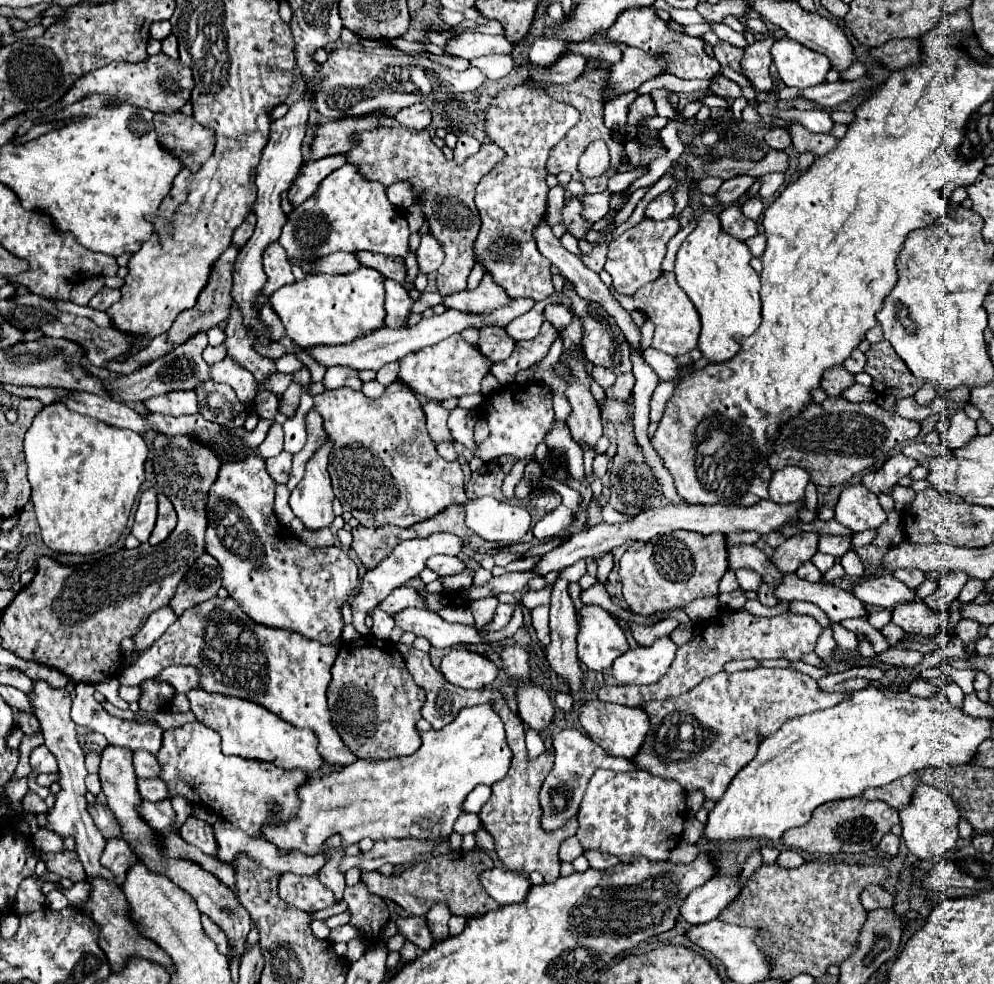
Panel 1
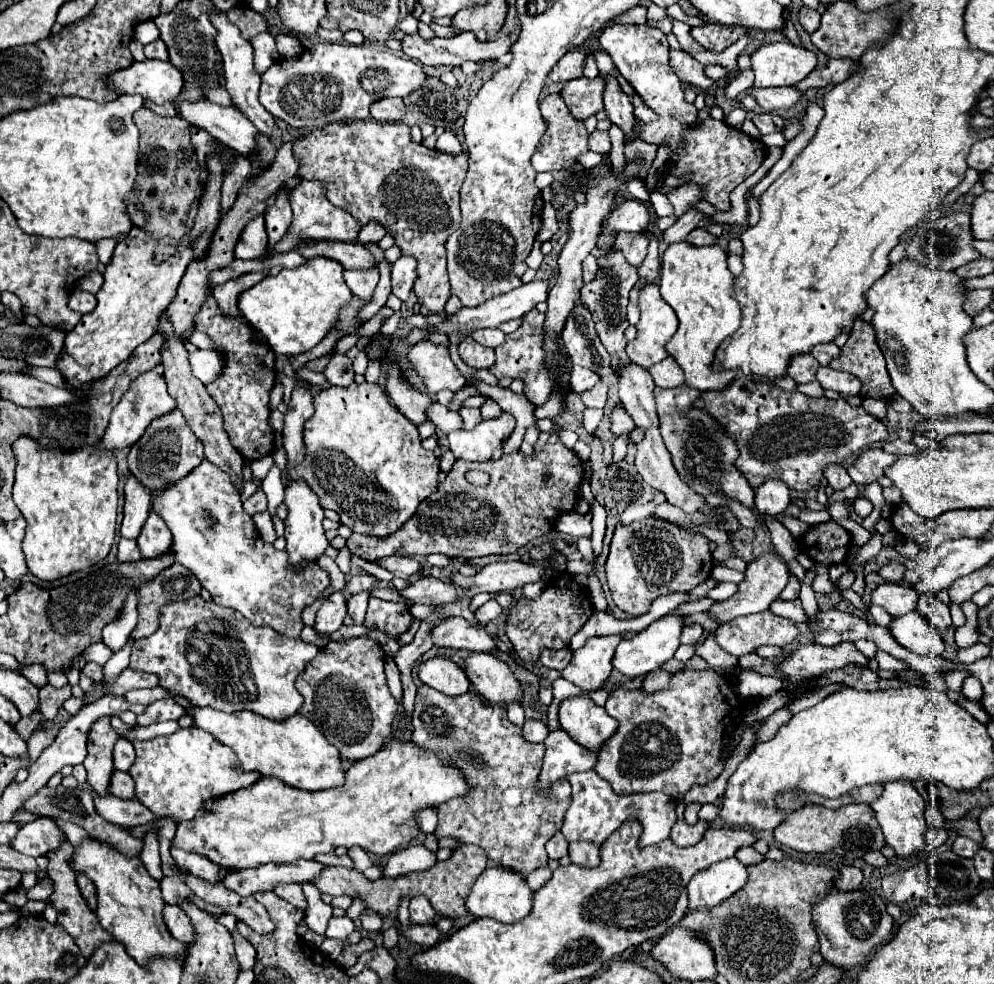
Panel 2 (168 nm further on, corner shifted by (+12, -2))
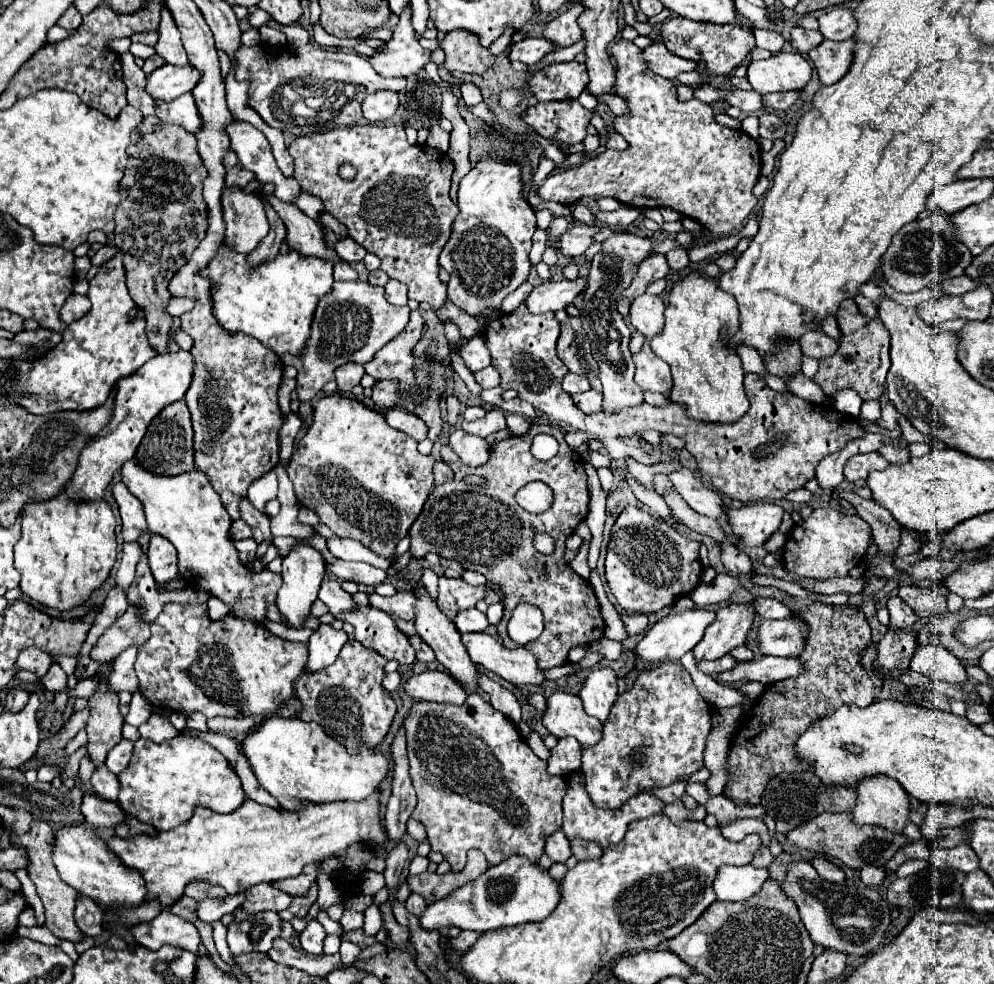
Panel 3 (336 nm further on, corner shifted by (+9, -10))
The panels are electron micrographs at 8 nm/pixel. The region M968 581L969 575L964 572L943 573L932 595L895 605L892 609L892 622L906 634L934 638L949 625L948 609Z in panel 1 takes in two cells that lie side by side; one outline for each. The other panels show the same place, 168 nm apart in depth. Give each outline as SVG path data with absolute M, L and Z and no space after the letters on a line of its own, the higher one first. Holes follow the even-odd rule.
M947 572L941 575L936 591L921 599L928 609L937 613L947 613L953 601L964 585L969 581L969 575L964 572Z
M905 601L892 609L892 622L906 634L935 637L949 625L949 613L937 613L928 609L923 601Z

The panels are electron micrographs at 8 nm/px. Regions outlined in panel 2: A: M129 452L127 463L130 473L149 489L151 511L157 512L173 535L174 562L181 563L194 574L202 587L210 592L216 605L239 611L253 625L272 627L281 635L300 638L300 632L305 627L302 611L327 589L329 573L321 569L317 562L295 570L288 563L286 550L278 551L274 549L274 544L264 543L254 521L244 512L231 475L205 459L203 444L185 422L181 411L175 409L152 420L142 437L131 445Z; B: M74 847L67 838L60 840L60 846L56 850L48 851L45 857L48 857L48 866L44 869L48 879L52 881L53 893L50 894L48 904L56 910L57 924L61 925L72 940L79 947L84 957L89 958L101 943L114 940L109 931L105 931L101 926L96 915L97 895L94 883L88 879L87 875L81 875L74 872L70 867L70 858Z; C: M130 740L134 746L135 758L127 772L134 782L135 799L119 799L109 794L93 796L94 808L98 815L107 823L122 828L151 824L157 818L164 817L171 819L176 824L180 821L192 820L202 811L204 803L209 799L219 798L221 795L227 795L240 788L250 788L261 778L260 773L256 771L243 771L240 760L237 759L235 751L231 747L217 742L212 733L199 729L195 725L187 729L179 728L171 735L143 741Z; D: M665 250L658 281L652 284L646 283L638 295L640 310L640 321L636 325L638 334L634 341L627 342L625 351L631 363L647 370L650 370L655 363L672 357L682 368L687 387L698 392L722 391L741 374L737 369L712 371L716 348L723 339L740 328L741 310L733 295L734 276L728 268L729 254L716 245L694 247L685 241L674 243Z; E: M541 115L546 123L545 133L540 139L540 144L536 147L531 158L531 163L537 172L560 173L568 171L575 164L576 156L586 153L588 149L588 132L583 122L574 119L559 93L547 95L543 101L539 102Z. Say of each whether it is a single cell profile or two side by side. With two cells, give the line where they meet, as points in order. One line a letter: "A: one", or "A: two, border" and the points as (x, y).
A: two, border (204, 457), (197, 466), (176, 482), (163, 489), (151, 492)
B: two, border (77, 874), (75, 880), (79, 892), (85, 903), (95, 912)
C: two, border (135, 799), (146, 807), (157, 817)
D: two, border (658, 281), (661, 298), (672, 309), (678, 323), (675, 332), (663, 345), (669, 356)
E: one

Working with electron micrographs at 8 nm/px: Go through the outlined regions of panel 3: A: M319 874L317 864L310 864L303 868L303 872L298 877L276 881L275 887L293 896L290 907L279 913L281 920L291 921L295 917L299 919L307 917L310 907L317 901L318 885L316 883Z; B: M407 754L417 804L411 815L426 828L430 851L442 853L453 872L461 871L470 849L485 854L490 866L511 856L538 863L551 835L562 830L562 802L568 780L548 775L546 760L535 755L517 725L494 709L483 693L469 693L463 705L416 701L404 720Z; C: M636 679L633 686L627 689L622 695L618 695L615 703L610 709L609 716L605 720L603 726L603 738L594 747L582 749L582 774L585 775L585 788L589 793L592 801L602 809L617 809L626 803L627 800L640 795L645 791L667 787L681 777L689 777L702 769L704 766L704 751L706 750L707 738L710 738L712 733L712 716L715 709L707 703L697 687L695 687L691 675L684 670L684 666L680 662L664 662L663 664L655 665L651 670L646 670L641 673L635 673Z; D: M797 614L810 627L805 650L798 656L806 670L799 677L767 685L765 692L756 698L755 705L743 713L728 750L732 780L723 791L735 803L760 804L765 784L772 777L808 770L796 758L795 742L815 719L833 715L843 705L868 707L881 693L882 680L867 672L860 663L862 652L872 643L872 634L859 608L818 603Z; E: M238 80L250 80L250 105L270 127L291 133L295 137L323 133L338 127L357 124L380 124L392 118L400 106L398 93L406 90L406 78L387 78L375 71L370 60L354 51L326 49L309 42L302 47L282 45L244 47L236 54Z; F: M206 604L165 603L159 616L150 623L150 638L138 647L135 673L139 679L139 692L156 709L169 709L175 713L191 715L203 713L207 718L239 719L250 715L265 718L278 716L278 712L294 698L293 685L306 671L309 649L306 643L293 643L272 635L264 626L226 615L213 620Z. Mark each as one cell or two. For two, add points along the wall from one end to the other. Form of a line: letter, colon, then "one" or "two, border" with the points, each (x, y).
A: two, border (316, 884), (305, 894), (297, 895), (293, 898)
B: one
C: one
D: one
E: two, border (397, 94), (390, 90), (378, 90), (368, 94), (362, 100), (360, 106), (365, 122)
F: one

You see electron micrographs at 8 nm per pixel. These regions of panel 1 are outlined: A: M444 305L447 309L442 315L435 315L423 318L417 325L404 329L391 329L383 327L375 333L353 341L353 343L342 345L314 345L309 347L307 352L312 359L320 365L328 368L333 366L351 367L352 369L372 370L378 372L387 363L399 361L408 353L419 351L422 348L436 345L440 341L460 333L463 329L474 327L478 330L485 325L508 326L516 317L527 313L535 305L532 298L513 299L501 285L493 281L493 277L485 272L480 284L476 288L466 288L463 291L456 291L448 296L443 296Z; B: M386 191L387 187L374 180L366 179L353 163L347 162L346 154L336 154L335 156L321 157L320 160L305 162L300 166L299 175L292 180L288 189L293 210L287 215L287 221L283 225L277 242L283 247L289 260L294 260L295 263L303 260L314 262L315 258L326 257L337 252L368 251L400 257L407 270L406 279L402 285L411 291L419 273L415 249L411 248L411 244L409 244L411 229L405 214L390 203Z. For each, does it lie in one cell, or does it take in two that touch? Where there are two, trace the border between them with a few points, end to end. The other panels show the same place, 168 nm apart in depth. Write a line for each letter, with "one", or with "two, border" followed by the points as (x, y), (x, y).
A: two, border (513, 299), (489, 313), (472, 313), (452, 307), (447, 308)
B: two, border (346, 163), (330, 172), (319, 183), (316, 191), (293, 208)

